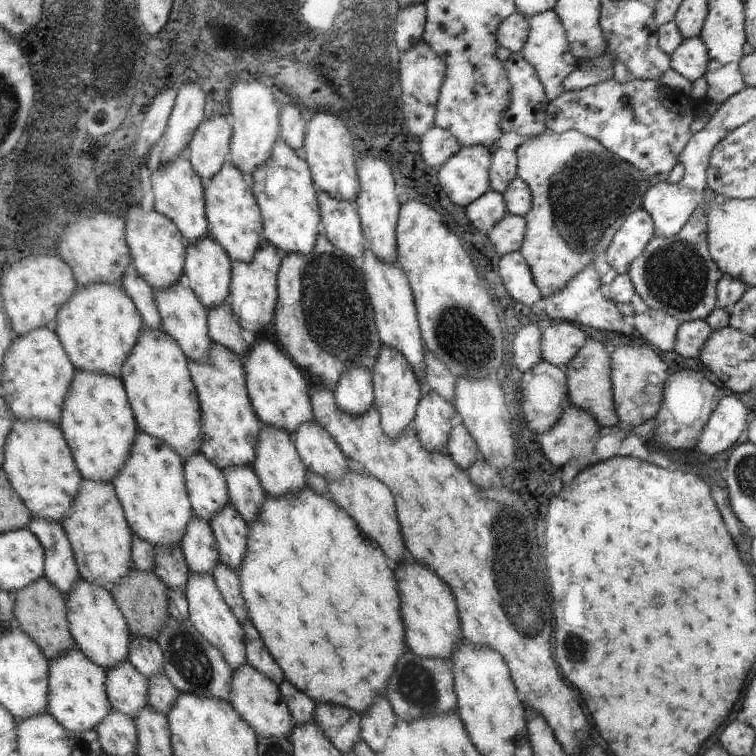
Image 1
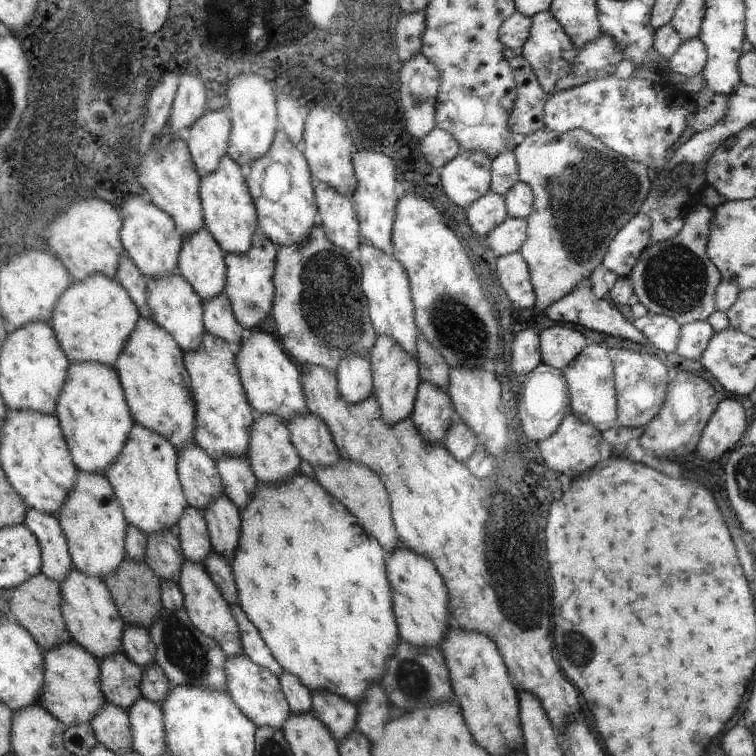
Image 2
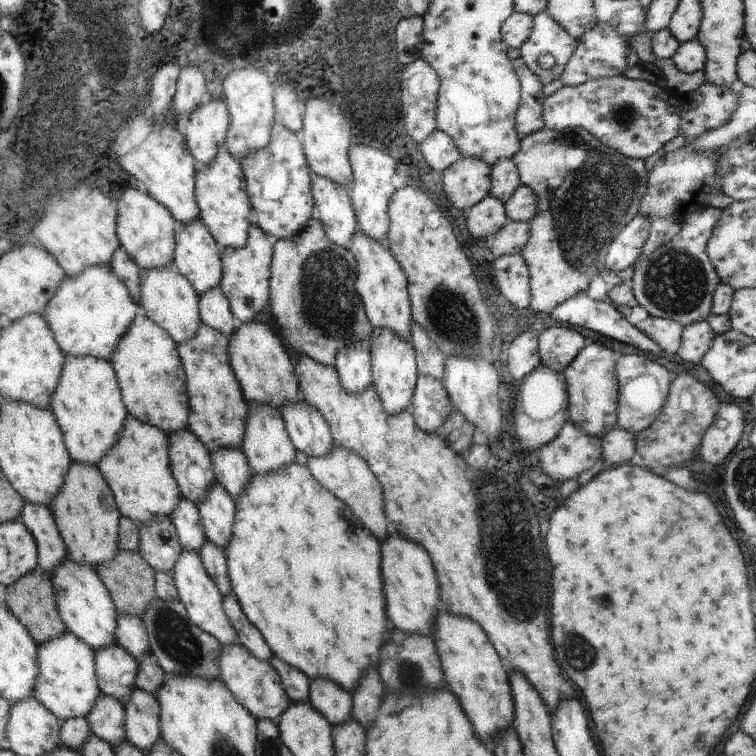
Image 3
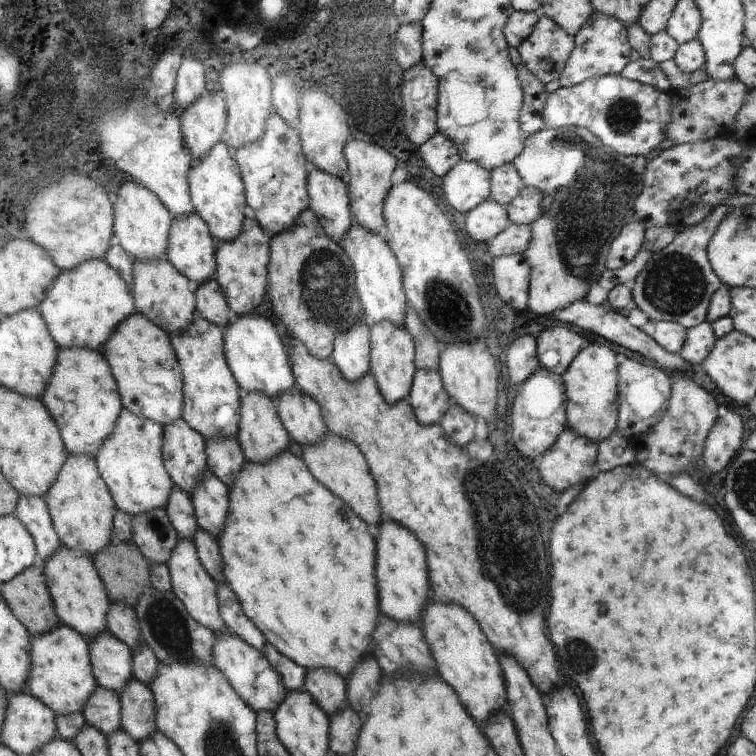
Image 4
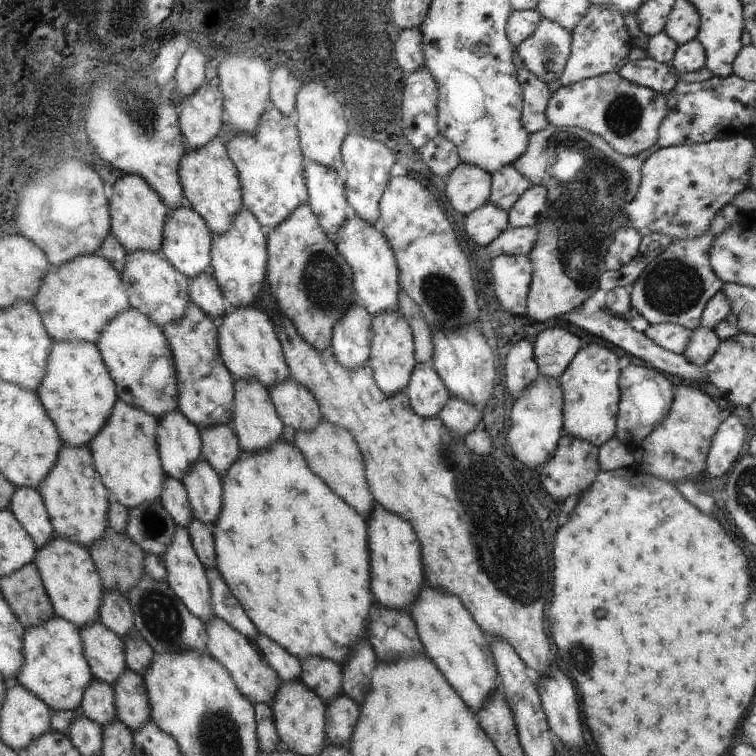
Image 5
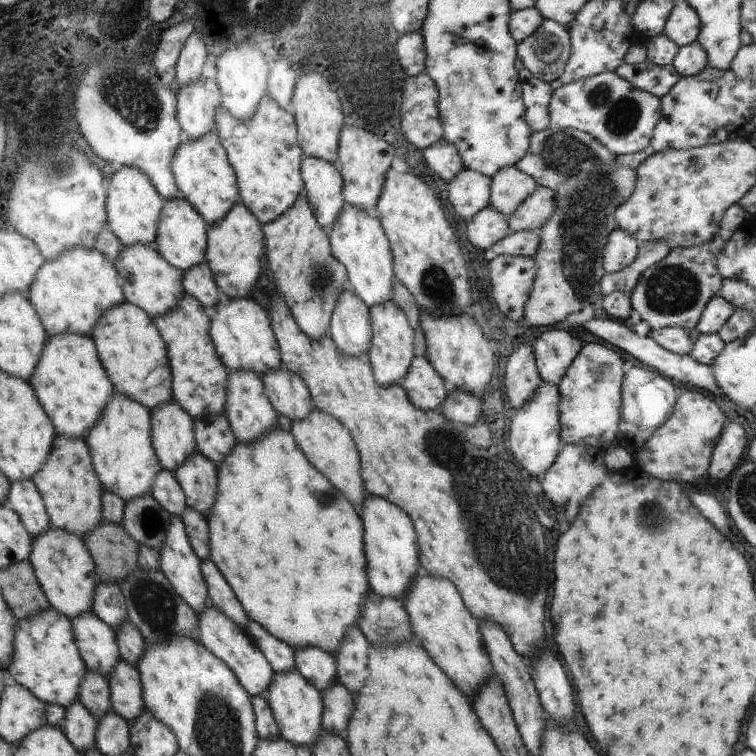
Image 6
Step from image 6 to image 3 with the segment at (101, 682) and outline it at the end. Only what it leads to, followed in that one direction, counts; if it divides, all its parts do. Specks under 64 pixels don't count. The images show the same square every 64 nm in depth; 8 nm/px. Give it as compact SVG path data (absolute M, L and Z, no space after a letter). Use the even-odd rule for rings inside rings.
M100 694L94 708L86 716L91 732L106 741L113 749L125 740L124 707L112 696Z

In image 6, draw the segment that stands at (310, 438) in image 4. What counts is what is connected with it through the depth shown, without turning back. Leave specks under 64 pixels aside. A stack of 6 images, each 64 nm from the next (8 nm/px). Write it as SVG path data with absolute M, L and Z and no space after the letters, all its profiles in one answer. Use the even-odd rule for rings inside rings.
M268 370L261 379L275 411L288 420L304 420L316 408L306 383L292 370Z

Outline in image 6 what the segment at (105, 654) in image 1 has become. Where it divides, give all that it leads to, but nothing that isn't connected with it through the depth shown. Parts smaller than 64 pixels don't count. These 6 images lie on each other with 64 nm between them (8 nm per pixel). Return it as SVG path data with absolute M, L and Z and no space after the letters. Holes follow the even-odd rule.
M51 527L40 536L32 538L32 550L28 558L34 574L51 606L70 618L82 616L92 608L97 576L94 561L84 541L76 534Z

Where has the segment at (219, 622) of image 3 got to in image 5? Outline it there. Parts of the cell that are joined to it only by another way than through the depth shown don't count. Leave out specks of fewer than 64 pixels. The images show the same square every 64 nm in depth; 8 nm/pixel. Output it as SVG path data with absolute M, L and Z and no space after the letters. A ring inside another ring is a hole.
M176 526L176 532L172 536L170 546L166 548L163 557L164 566L166 566L166 580L174 594L182 600L186 608L196 617L206 624L214 618L214 609L212 608L212 595L210 594L210 584L206 578L206 571L203 564L200 562L188 531L182 526Z

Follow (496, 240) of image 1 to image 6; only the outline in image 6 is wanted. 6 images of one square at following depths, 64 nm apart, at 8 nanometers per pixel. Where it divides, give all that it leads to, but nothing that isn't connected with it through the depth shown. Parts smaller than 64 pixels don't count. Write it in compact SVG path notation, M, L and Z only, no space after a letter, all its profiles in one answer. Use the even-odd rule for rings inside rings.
M515 232L502 238L490 248L490 255L510 255L515 257L534 258L538 254L540 236L535 232Z

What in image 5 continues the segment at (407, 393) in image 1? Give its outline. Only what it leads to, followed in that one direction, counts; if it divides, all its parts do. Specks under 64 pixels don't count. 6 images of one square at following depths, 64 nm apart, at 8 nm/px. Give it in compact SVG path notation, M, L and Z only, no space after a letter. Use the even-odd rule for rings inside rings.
M380 312L370 318L372 340L370 343L370 358L367 364L372 367L375 383L386 396L394 396L403 392L410 382L412 368L416 364L415 344L408 322L401 312Z

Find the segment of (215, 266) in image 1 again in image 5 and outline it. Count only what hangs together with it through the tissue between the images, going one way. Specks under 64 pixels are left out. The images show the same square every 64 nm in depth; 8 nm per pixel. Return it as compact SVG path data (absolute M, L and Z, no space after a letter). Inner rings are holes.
M188 206L180 208L167 208L166 222L162 230L162 246L159 252L178 272L189 279L200 276L206 268L210 267L210 252L212 252L212 238L210 229L204 219Z

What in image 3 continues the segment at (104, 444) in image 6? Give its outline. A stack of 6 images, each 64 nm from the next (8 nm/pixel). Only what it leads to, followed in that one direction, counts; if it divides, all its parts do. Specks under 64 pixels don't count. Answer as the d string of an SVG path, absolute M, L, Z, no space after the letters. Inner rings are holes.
M128 414L116 446L112 446L112 450L96 466L114 495L121 516L135 523L148 524L155 515L170 516L182 497L168 464L167 435L160 428Z

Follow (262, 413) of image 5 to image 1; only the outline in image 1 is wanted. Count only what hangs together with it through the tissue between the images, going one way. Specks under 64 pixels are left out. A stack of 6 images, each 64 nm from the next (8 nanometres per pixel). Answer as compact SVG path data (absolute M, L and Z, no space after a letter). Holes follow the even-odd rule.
M262 423L262 428L258 432L258 444L256 444L256 454L254 454L251 468L258 476L258 480L267 494L274 498L294 494L294 492L306 488L307 468L294 446L292 436L282 428L274 428L274 426Z

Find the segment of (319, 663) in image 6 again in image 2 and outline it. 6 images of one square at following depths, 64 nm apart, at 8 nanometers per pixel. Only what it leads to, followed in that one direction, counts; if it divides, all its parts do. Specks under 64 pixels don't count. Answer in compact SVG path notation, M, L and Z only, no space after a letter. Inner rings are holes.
M318 692L312 695L312 712L326 728L330 730L332 738L336 741L348 736L356 729L356 708L350 702L340 700L328 692Z

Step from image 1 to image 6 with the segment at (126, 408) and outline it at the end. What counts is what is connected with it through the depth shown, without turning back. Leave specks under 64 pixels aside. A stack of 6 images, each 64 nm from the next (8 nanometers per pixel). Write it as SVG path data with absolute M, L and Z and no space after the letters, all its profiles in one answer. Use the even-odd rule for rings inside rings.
M76 332L48 336L32 378L28 380L57 434L83 440L108 406L114 385L100 364L94 341Z

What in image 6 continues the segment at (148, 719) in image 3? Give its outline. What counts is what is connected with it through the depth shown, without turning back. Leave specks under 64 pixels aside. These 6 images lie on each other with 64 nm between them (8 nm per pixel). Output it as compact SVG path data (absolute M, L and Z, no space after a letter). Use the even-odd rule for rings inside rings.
M120 660L107 679L113 711L129 723L136 720L145 708L140 673L136 667Z

